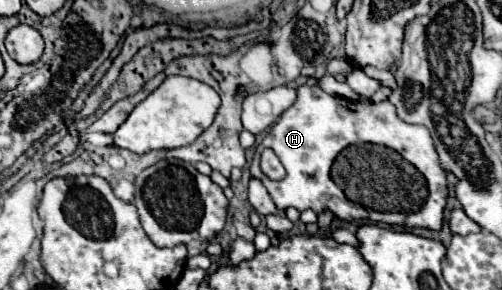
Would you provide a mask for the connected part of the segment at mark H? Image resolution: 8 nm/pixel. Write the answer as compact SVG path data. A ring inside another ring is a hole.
M310 85L298 87L296 93L296 103L286 109L278 123L266 133L256 147L250 165L250 175L262 181L280 211L296 207L298 211L312 209L314 213L322 213L328 209L340 221L404 225L432 231L442 229L448 199L448 171L438 163L438 153L432 147L432 137L426 127L398 119L396 107L390 101L350 101L328 95L320 87ZM376 143L384 147L378 147ZM264 149L272 149L282 161L286 169L282 181L270 181L260 171L258 161ZM340 151L342 155L338 155Z

